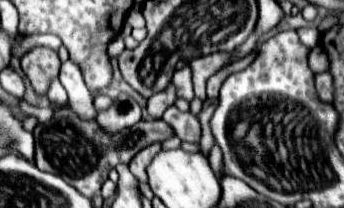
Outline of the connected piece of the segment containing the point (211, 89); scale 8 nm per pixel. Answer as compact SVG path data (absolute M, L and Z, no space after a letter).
M258 48L251 52L246 58L238 62L234 62L221 70L219 70L216 74L214 74L207 82L206 86L206 94L208 98L217 98L219 96L219 90L221 88L222 83L224 80L230 75L235 72L239 72L244 68L248 67L256 57Z

